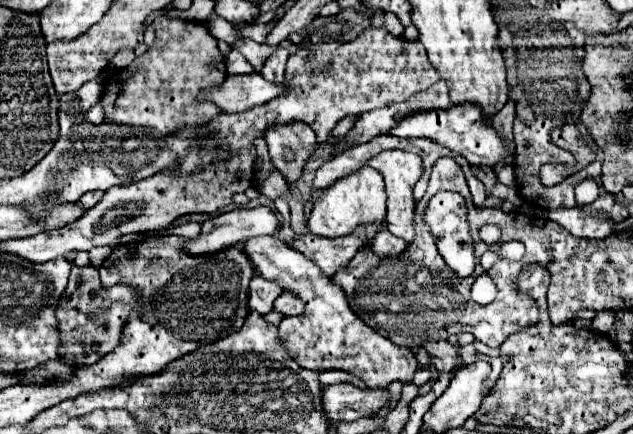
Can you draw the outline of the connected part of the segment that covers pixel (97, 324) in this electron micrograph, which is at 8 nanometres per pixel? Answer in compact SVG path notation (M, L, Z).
M73 277L69 283L71 283L69 289L83 289L83 291L69 293L69 297L61 295L57 303L55 317L57 317L59 339L61 339L59 359L69 367L93 365L103 355L113 351L113 347L121 341L121 329L125 317L129 317L131 309L139 305L139 301L135 301L137 291L127 285L115 285L111 289L103 289L101 285L79 285L77 281L73 283Z

